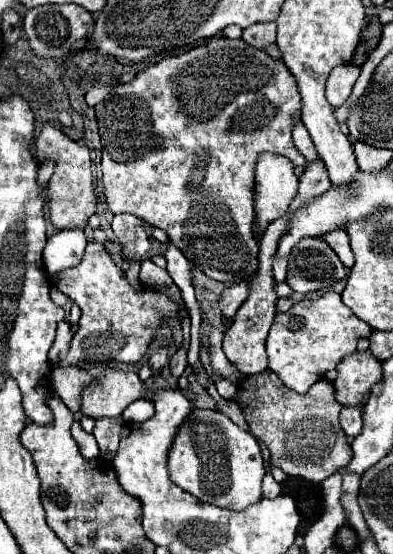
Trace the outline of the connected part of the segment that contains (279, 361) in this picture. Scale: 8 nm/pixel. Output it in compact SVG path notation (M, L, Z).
M328 291L318 299L304 299L286 313L276 313L266 339L266 353L270 369L282 379L286 387L296 393L306 393L316 381L324 379L328 371L356 351L356 343L368 337L372 327L356 319L338 293Z

